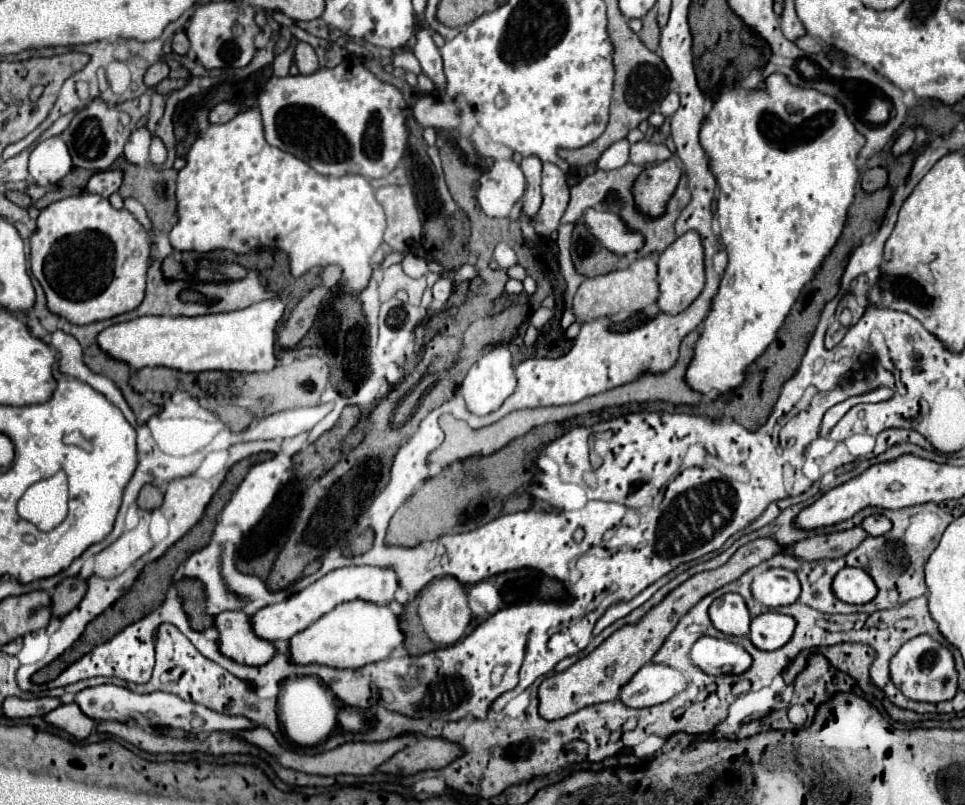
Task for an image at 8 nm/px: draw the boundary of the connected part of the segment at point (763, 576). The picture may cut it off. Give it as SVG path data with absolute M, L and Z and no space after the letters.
M787 568L765 570L759 576L755 576L755 580L751 582L753 598L767 608L789 606L797 602L799 592L801 592L801 584L795 572Z

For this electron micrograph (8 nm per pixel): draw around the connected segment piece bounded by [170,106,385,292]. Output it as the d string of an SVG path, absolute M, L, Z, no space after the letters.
M257 106L249 108L249 110L243 110L239 112L233 120L229 120L227 124L211 124L207 120L207 108L199 108L195 112L195 124L197 124L197 138L191 146L191 150L187 152L185 156L185 168L179 170L179 176L177 176L177 224L170 232L170 240L174 248L177 248L179 252L183 250L195 250L197 252L213 252L213 250L231 250L231 252L237 252L237 254L251 254L251 252L257 252L261 248L267 248L267 246L275 246L283 252L289 254L291 258L291 276L301 276L303 272L307 272L309 268L313 266L329 266L329 264L339 264L343 268L343 282L345 282L345 288L349 292L361 292L369 278L371 278L371 256L375 254L375 250L381 246L383 242L383 232L385 232L385 212L381 208L381 204L375 200L375 190L371 188L369 180L363 178L363 176L355 176L355 174L345 174L341 178L333 178L333 176L323 176L319 172L315 172L309 164L305 164L303 160L291 156L289 152L283 152L275 146L269 146L267 140L265 140L265 134L263 134L263 122L261 122L261 112Z

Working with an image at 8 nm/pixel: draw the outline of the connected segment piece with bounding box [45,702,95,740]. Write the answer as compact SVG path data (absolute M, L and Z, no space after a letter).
M69 702L69 704L63 704L55 710L51 710L45 720L53 726L59 726L63 728L65 732L69 732L71 736L75 736L77 740L83 740L89 736L89 732L95 728L95 720L87 718L79 706L75 702Z

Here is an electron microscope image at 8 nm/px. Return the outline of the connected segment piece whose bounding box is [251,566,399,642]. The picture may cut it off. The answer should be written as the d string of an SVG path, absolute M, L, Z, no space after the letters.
M343 566L337 570L331 570L329 574L325 574L323 578L319 578L317 582L309 584L305 590L293 594L291 598L265 606L263 610L259 610L257 614L251 616L253 622L253 630L259 638L265 640L289 640L295 634L303 632L307 626L311 626L315 620L319 620L321 616L325 616L327 612L331 612L337 604L347 602L347 600L369 600L375 604L389 604L393 600L393 594L397 590L399 582L395 576L393 568L375 568L375 566Z

